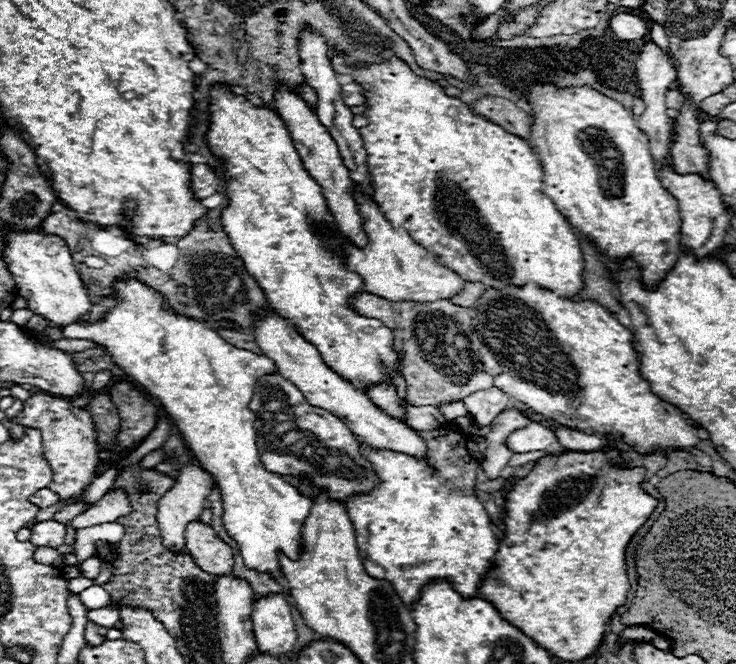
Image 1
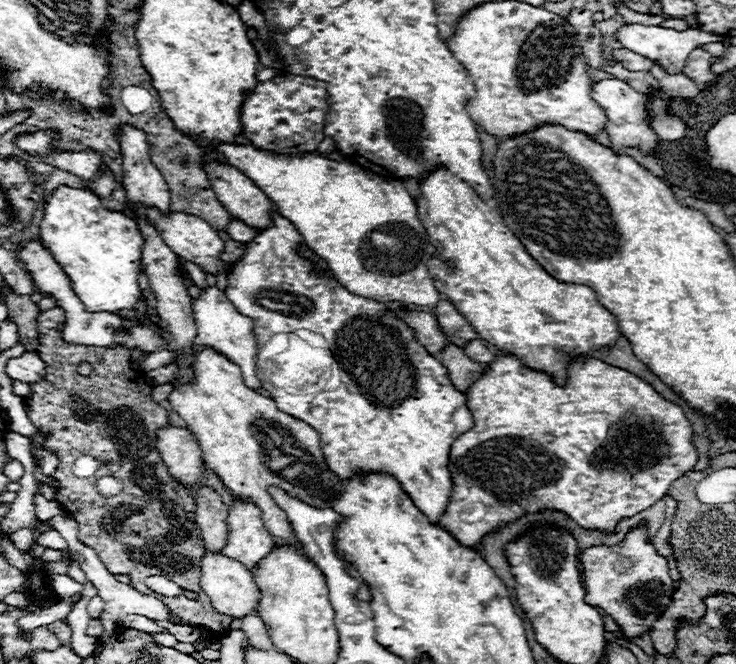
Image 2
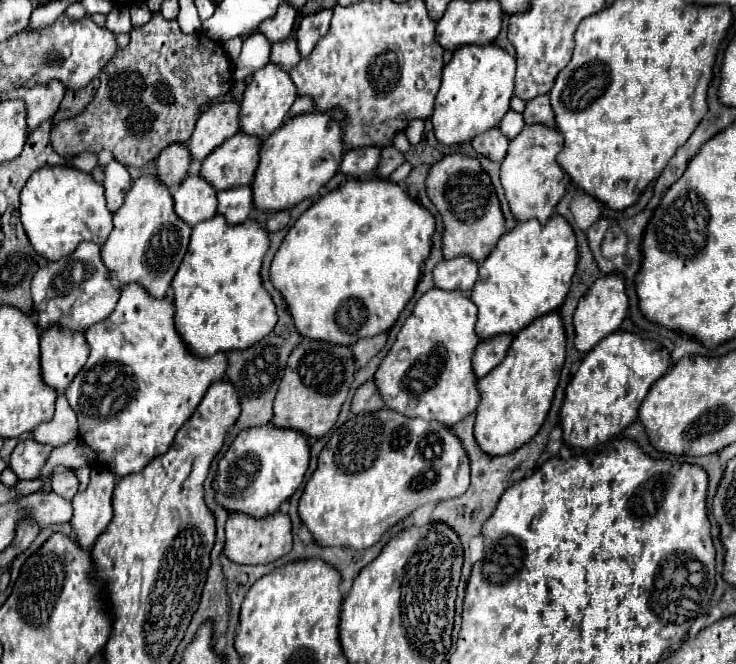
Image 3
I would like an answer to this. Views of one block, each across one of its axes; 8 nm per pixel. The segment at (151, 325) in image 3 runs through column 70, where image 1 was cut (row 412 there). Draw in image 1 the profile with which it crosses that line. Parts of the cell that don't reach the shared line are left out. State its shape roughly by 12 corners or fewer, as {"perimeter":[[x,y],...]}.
{"perimeter":[[384,382],[366,390],[374,406],[398,422],[406,422],[396,386]]}

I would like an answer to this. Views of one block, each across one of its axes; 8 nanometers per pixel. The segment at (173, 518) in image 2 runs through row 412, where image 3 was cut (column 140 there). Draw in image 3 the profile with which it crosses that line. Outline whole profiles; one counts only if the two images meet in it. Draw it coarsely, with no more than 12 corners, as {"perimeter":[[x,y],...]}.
{"perimeter":[[160,14],[130,32],[64,158],[142,168],[232,88],[224,46]]}

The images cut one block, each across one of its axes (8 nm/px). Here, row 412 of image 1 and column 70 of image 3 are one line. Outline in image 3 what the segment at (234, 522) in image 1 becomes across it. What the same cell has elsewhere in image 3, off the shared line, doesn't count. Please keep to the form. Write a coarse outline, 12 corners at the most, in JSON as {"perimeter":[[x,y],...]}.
{"perimeter":[[72,166],[34,172],[20,222],[46,260],[112,232],[104,188]]}

